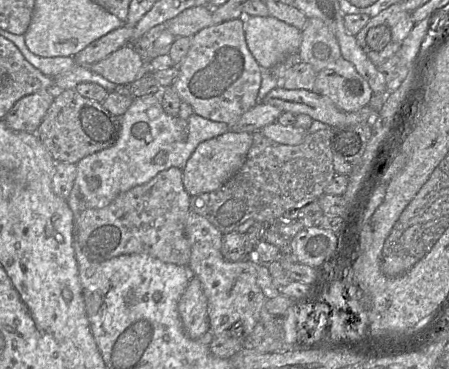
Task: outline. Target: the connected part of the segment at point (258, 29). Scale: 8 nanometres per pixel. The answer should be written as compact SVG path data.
M272 16L245 17L243 22L248 49L262 70L270 70L298 52L302 31L296 27Z

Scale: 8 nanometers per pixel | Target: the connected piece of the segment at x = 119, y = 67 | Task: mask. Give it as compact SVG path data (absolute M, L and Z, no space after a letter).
M130 44L89 66L90 70L116 85L135 81L146 69L146 63Z

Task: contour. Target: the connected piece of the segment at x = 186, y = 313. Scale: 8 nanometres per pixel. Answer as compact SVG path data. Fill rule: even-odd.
M194 276L179 299L178 313L189 338L199 339L209 331L207 299L200 281Z

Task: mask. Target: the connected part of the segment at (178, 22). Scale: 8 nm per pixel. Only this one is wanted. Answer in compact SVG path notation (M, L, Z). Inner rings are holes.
M208 6L192 7L165 22L166 27L176 37L192 38L203 28L214 25L212 9Z

